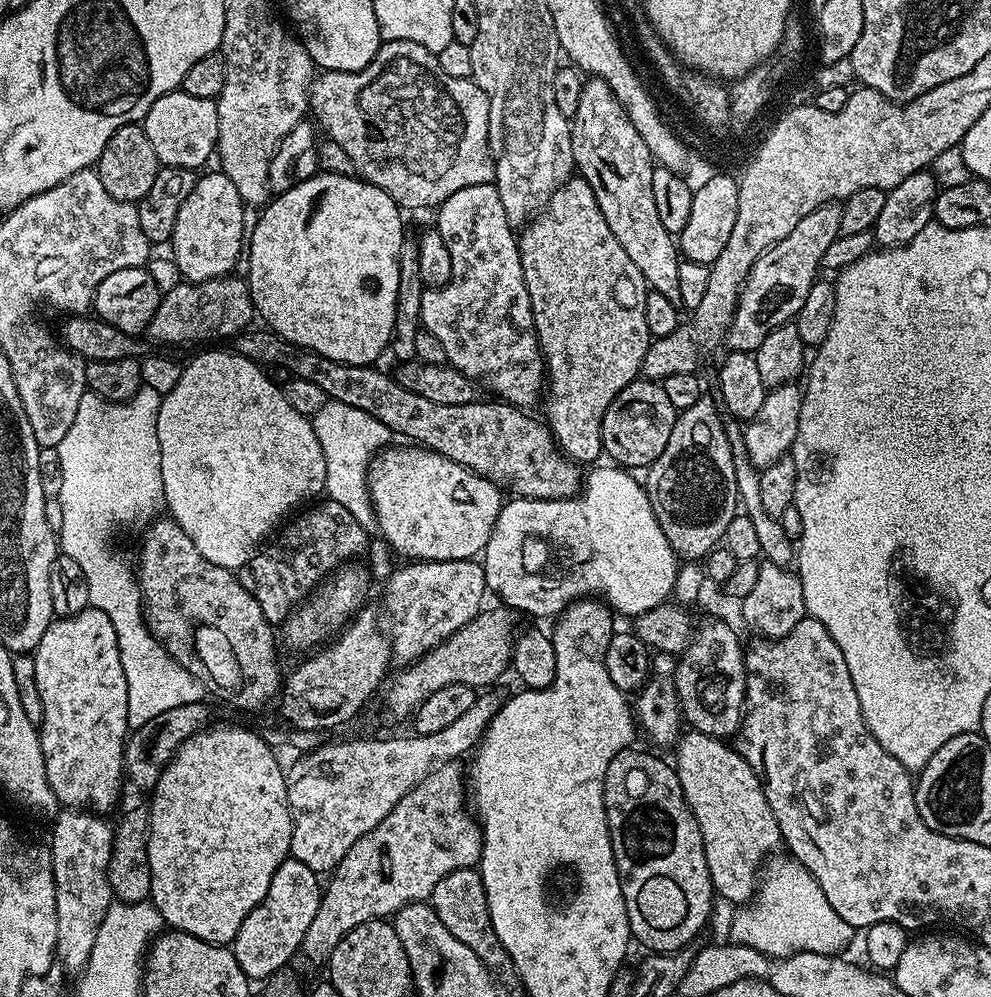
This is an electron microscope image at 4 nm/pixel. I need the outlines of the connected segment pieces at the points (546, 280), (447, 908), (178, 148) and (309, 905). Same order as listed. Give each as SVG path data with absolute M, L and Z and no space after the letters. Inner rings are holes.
M576 174L576 175L573 175L573 177L572 177L572 179L570 179L570 180L567 180L567 182L565 182L565 183L564 183L564 185L562 185L562 186L561 186L561 187L560 187L560 189L559 189L559 190L558 190L558 191L557 191L557 192L555 192L555 194L553 194L553 195L552 195L552 197L551 197L551 198L550 198L550 199L548 199L548 203L547 203L547 204L545 204L545 205L544 205L544 207L543 207L543 208L541 208L541 209L540 209L540 211L539 211L539 212L537 212L537 213L536 213L536 215L535 215L535 216L533 216L533 217L532 217L532 219L531 219L531 220L529 220L529 221L527 221L527 224L526 224L526 227L525 227L525 228L524 228L524 229L523 229L523 231L521 231L521 232L520 232L520 233L519 233L519 236L518 236L518 243L519 243L519 246L520 246L520 261L521 261L521 262L522 262L522 274L523 274L523 275L524 275L524 281L525 281L525 282L526 282L526 290L527 290L527 291L528 291L528 293L529 293L529 294L530 294L530 306L531 306L531 307L532 307L532 313L533 313L533 314L534 314L534 326L535 326L535 327L536 327L536 337L537 337L537 338L538 338L538 342L539 342L539 343L540 343L540 353L542 353L542 355L543 355L543 356L544 356L544 371L545 371L545 373L546 373L546 395L545 395L545 396L544 396L544 397L543 397L543 400L542 400L542 409L543 409L543 408L544 408L544 413L542 413L542 416L543 416L543 419L544 419L544 420L545 420L545 421L546 421L546 423L547 423L547 425L548 425L548 428L549 428L549 430L550 430L550 431L552 431L552 436L553 436L553 438L554 438L554 439L555 439L555 440L556 440L556 444L557 444L557 445L558 445L558 447L559 447L559 448L560 448L560 450L561 450L561 452L563 452L563 453L564 453L564 455L565 455L565 456L567 456L567 457L568 457L568 459L569 459L569 460L574 460L574 461L576 461L576 463L577 463L577 465L580 465L580 466L585 466L585 465L584 465L584 464L588 464L588 463L589 463L589 464L588 464L588 465L591 465L591 464L592 464L592 463L593 463L593 462L596 462L596 461L592 461L592 462L591 462L591 460L596 460L596 459L598 459L598 458L599 458L599 459L601 459L601 456L602 456L602 453L603 453L603 450L604 450L604 447L603 447L603 446L602 446L602 418L603 418L603 417L604 417L604 415L605 415L605 414L606 414L606 410L607 410L607 409L608 409L608 407L609 407L609 406L610 406L610 402L614 402L614 398L615 398L615 397L616 397L616 396L617 396L617 394L619 394L619 393L620 393L620 392L621 392L621 391L622 391L622 390L623 390L623 388L624 388L624 387L626 387L626 385L627 385L627 384L631 384L631 383L632 383L632 381L633 381L633 380L635 380L635 379L637 379L637 377L639 377L639 376L640 376L640 375L641 375L641 372L642 372L642 369L643 369L643 367L644 367L644 359L645 359L645 358L646 358L646 350L647 350L647 349L648 349L648 345L649 345L649 344L651 344L651 343L652 343L652 341L653 341L653 339L654 339L654 337L652 337L652 335L651 335L651 334L650 334L650 330L649 330L649 329L648 329L648 327L647 327L647 326L646 326L646 298L647 298L647 297L648 297L648 293L649 293L649 291L650 291L650 289L649 289L649 287L648 287L648 284L647 284L647 282L646 282L646 281L645 281L645 280L644 280L644 279L643 279L643 278L642 278L642 270L638 270L638 266L634 266L634 262L630 262L630 257L629 257L629 256L627 256L627 255L626 255L626 250L622 250L622 246L621 246L621 244L620 244L620 243L619 243L619 242L618 242L618 238L614 238L614 230L610 230L610 226L606 226L606 218L602 218L602 210L601 210L601 209L600 209L600 207L599 207L599 206L598 206L598 198L597 198L597 197L596 197L596 195L595 195L595 194L594 194L594 190L593 190L593 189L592 189L592 187L591 187L591 186L590 186L590 185L589 185L589 184L587 184L587 182L585 182L585 181L584 181L584 177L583 177L583 176L581 176L581 175L579 175L579 174Z
M463 868L446 874L446 878L442 878L442 882L438 882L438 886L434 886L430 903L438 914L438 918L442 918L442 926L446 926L446 930L450 930L450 934L454 934L454 938L458 938L458 942L470 946L470 950L474 950L474 954L478 954L478 958L489 970L509 967L508 955L504 953L504 948L498 942L492 929L482 878L476 868Z
M183 90L168 92L150 106L144 116L142 127L154 154L158 154L161 165L170 168L200 170L208 159L213 159L218 142L218 110L215 100L193 98Z
M291 858L278 866L274 882L270 882L270 890L266 890L266 898L246 914L246 922L242 922L230 945L238 966L242 966L249 981L267 981L283 969L280 967L292 955L300 952L302 938L306 938L306 930L310 930L314 914L318 914L321 895L321 877L310 870L310 866Z

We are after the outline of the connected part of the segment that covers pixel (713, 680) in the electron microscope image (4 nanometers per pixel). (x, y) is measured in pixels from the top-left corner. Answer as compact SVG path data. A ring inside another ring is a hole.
M708 620L693 631L692 639L679 653L675 675L680 710L691 731L721 738L735 737L740 731L748 677L745 655L735 630L724 620Z

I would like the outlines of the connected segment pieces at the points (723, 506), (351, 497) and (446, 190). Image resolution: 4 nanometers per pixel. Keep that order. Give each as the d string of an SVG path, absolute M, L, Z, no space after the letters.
M696 400L690 410L677 415L666 450L646 472L654 518L666 534L666 542L684 562L703 561L723 541L726 526L738 514L732 443L726 438L725 417L717 401L712 400Z
M329 400L318 410L318 414L311 417L314 426L314 434L318 434L318 442L322 445L322 454L326 454L326 486L324 492L327 499L338 502L358 518L358 522L363 528L369 530L376 528L376 515L372 509L372 499L368 493L368 468L372 465L372 460L378 453L389 447L390 433L378 418L366 414L366 410L357 410L354 406L346 406L346 402Z
M383 41L370 66L357 72L321 71L312 81L310 112L328 131L327 139L346 150L353 169L374 186L384 188L401 209L435 209L466 186L495 181L496 164L488 149L490 102L486 94L471 78L450 78L442 70L439 55L418 42Z

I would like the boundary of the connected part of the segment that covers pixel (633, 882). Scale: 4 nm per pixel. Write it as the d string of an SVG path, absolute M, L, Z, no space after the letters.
M629 746L620 752L610 762L606 770L604 779L604 809L608 819L608 833L610 842L614 850L614 862L620 875L620 885L622 886L622 898L626 902L626 918L630 922L630 930L634 937L635 943L640 943L642 947L648 948L649 953L659 954L661 952L678 952L681 948L687 948L693 942L692 939L703 930L708 924L708 919L712 916L712 900L714 901L714 889L710 870L706 866L706 850L702 846L702 834L698 830L698 822L682 794L682 786L678 782L678 774L671 763L659 760L656 756L651 756L648 752L635 752L635 747Z

